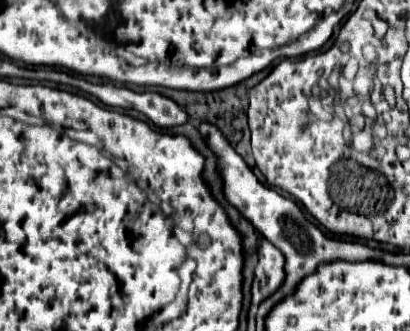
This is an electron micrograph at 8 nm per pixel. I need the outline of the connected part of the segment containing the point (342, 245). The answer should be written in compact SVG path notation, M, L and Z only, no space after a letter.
M202 121L200 125L200 133L204 137L208 137L208 145L210 149L214 149L214 153L218 155L218 167L224 179L224 193L226 199L248 219L252 221L252 225L264 235L264 239L268 239L272 245L276 245L284 257L286 257L286 281L284 287L280 287L282 297L288 297L296 291L296 283L300 283L304 277L312 275L318 265L322 263L330 263L334 259L344 259L344 261L380 261L380 249L372 249L366 247L362 243L350 243L350 241L338 241L338 239L330 239L326 237L314 223L310 223L304 213L300 211L300 207L282 197L280 193L276 193L270 187L264 187L256 175L252 173L252 169L246 165L246 161L232 149L232 145L228 143L228 139L222 135L222 131L208 121Z

